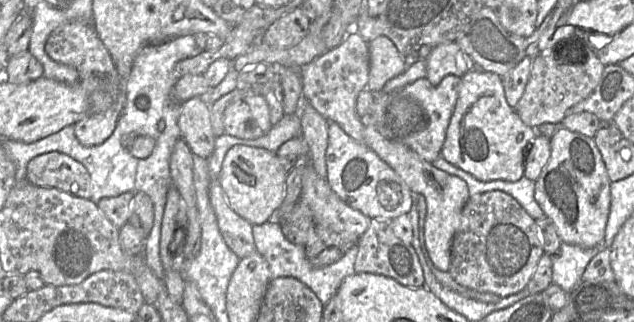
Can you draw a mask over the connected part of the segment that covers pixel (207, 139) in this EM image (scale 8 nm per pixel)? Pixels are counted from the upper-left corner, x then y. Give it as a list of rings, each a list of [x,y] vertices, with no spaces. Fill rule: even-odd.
[[[199,97],[185,101],[180,105],[178,126],[192,155],[207,160],[214,150],[216,139],[212,131],[209,106]]]

